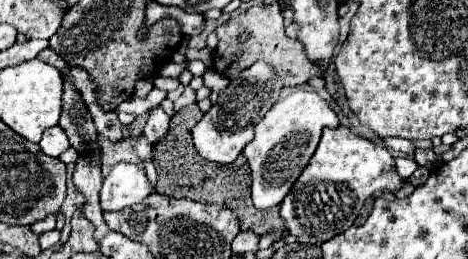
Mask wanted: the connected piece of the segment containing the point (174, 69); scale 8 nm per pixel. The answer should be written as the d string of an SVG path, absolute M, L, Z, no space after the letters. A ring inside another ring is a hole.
M170 61L169 63L166 63L161 69L159 69L159 75L165 76L165 77L171 77L178 79L181 72L185 69L185 64L177 64L173 61Z

